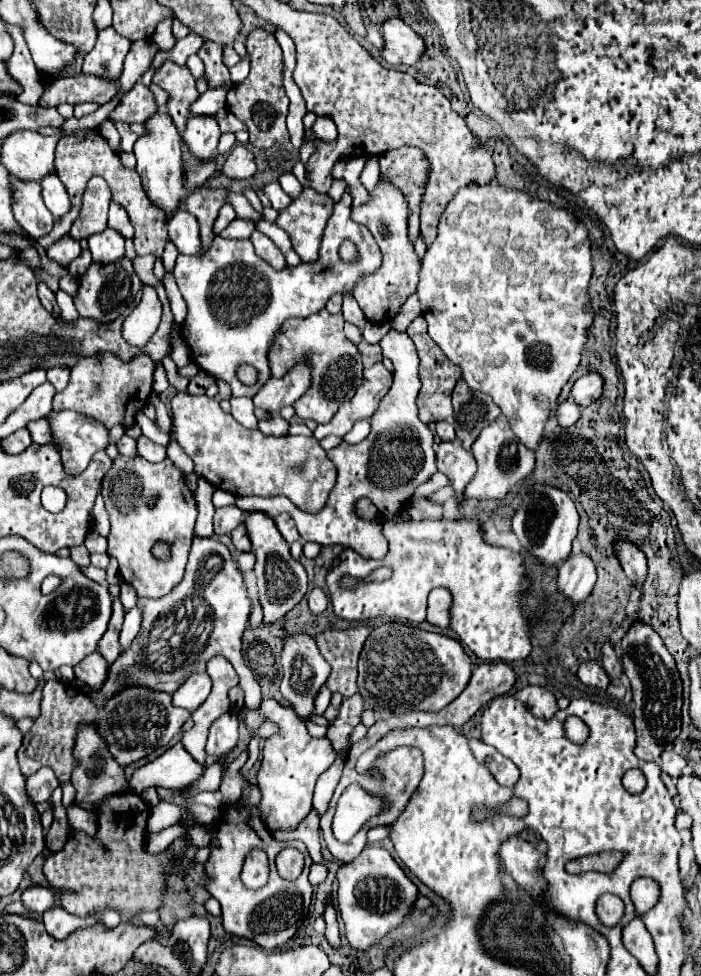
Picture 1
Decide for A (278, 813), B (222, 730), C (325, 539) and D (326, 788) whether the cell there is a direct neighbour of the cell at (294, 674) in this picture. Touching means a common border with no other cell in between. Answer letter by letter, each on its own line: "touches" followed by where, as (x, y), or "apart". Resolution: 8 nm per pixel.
A: touches (298, 716)
B: apart
C: apart
D: apart

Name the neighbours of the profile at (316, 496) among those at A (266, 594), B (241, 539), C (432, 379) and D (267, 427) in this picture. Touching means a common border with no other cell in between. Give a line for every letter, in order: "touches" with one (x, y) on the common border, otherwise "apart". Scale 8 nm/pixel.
A: apart
B: apart
C: apart
D: touches (271, 434)

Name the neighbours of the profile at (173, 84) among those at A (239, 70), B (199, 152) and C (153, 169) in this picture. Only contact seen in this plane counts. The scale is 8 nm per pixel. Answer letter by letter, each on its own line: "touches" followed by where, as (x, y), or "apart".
A: apart
B: touches (185, 123)
C: touches (173, 122)

